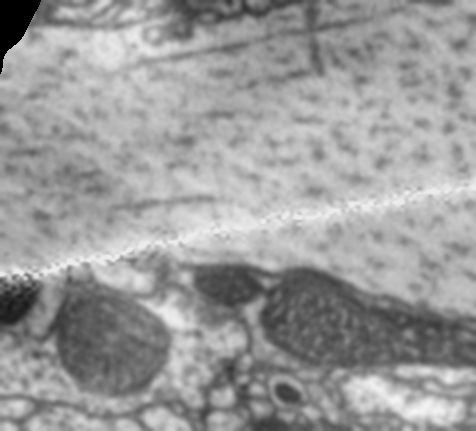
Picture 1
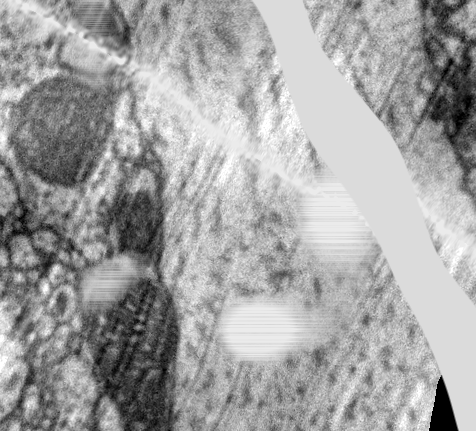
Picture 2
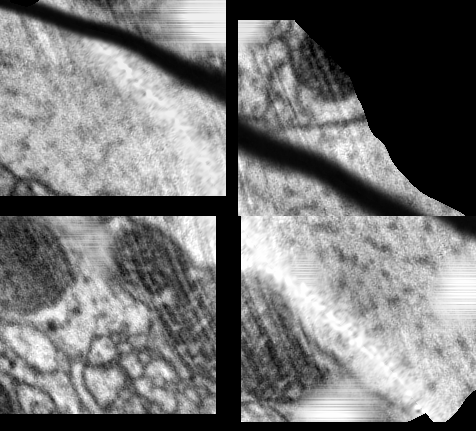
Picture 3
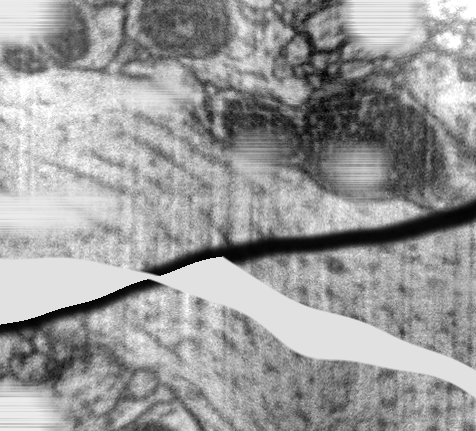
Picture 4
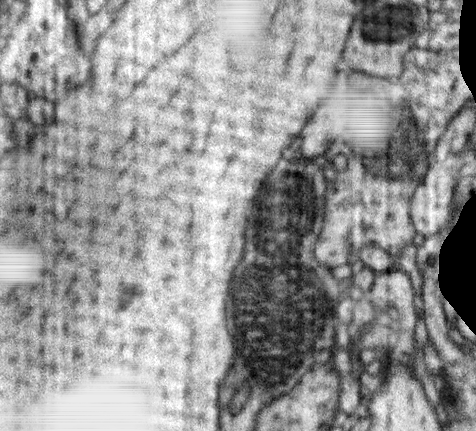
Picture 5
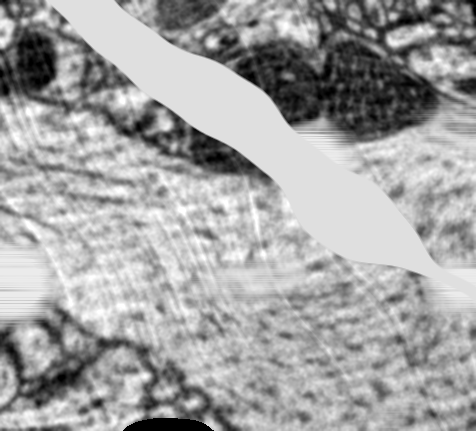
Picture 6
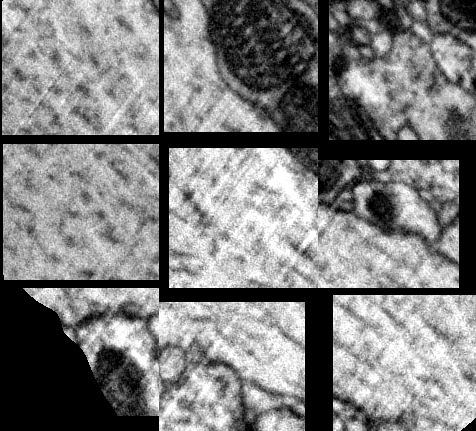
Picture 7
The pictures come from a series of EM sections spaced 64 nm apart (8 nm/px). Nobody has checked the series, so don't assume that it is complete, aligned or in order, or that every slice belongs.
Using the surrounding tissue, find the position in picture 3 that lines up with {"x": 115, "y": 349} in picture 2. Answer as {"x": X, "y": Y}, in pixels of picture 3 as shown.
{"x": 255, "y": 371}

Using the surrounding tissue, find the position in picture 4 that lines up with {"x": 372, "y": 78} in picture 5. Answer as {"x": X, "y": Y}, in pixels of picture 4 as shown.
{"x": 119, "y": 37}

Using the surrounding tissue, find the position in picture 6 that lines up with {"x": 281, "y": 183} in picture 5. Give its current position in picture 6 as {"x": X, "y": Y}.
{"x": 208, "y": 145}

